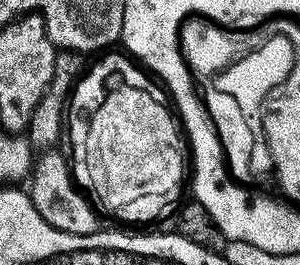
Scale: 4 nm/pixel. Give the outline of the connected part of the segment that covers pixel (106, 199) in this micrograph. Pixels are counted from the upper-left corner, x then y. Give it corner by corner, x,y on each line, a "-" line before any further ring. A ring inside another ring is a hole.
102,59
94,68
87,70
75,82
68,100
68,133
74,151
82,155
86,166
86,179
94,190
93,198
98,198
97,206
103,212
115,215
126,223
150,223
158,219
162,211
170,207
166,198
174,195
182,187
182,174
187,174
188,163
182,160
184,135
179,120
169,106
165,107
156,96
142,87
126,80
122,71
114,68
110,59

